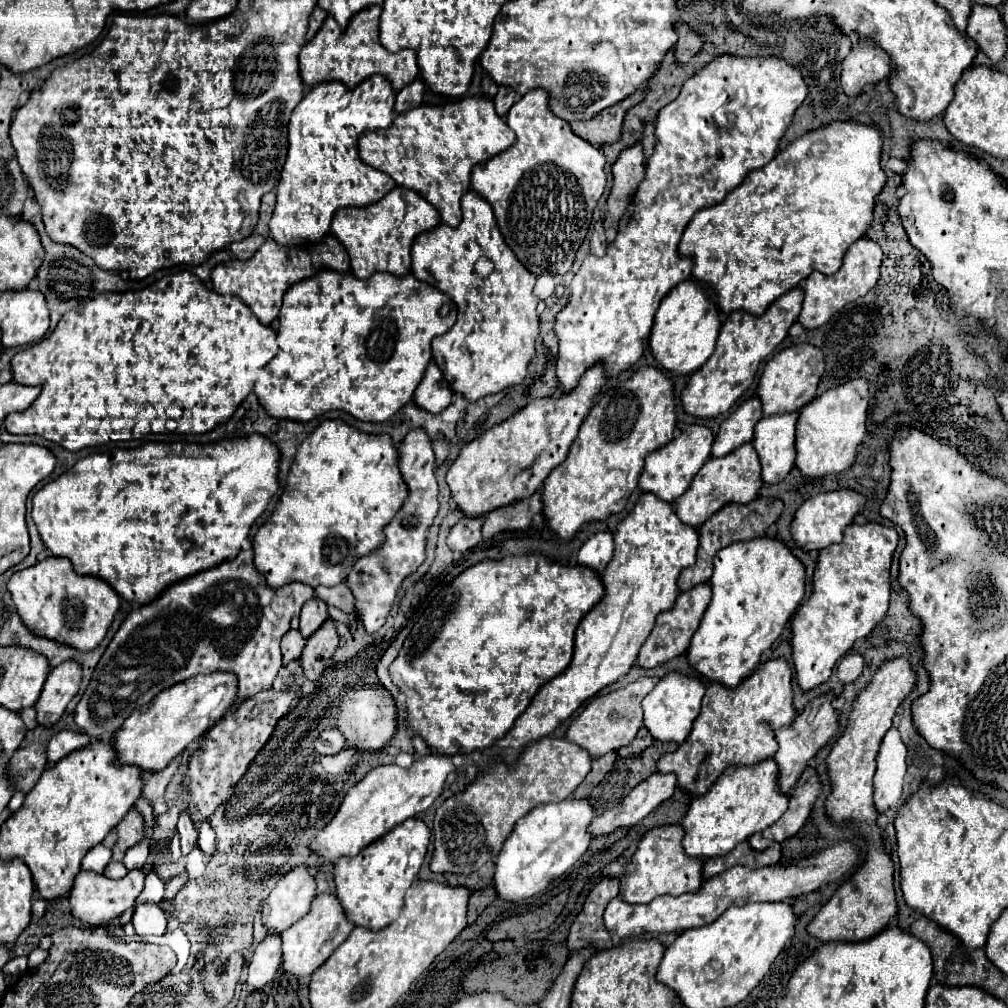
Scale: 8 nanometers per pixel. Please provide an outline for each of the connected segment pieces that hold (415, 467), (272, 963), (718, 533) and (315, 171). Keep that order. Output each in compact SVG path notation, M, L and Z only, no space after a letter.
M414 428L406 434L398 450L400 450L400 472L404 476L404 482L408 484L410 498L402 506L398 516L394 516L394 520L384 528L386 534L384 546L378 552L372 552L370 556L358 560L346 580L356 596L356 608L360 610L360 620L366 632L376 632L378 628L382 628L404 576L414 572L424 562L426 530L430 528L438 512L438 484L434 476L436 458L430 436L422 428Z
M268 932L262 942L258 942L252 962L248 964L248 984L262 990L282 966L282 936L278 932Z
M754 498L750 504L726 504L720 512L716 512L712 518L708 518L702 526L700 526L700 550L698 550L698 558L694 566L688 566L680 572L678 578L678 588L684 592L700 582L708 582L714 570L714 556L718 550L722 550L724 546L732 544L732 542L740 542L740 540L752 540L756 536L764 536L766 530L778 520L782 512L782 500L778 498Z
M374 74L350 90L340 80L318 82L314 88L308 90L304 100L292 112L288 124L290 148L284 168L280 172L280 182L276 190L278 200L274 214L270 218L270 236L278 240L278 244L282 246L314 244L330 232L330 222L336 210L346 206L366 206L370 202L380 200L386 192L390 192L390 188L394 188L394 180L386 176L386 172L370 168L358 156L358 136L366 130L388 128L394 120L394 102L396 102L396 92L390 80L382 74Z

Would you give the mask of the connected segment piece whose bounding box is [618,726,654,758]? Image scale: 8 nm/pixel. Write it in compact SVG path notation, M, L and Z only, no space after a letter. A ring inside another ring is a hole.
M642 726L642 728L638 730L638 736L636 736L628 746L624 746L624 748L618 750L618 756L624 756L624 758L626 758L626 756L634 756L634 754L646 750L652 742L654 742L654 738L652 738L650 730L646 730L646 728Z

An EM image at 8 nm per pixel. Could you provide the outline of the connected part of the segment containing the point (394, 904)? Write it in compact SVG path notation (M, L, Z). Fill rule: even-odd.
M410 818L398 824L386 836L362 848L356 856L342 856L334 866L336 894L346 910L346 916L356 926L370 930L384 928L394 922L404 902L404 890L416 880L430 842L430 830L420 818Z

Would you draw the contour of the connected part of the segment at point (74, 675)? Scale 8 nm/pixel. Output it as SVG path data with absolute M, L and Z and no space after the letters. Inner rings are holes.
M66 660L50 672L38 698L38 704L34 706L38 712L40 726L56 724L56 720L64 714L68 702L78 694L80 682L82 664L78 664L76 660Z

